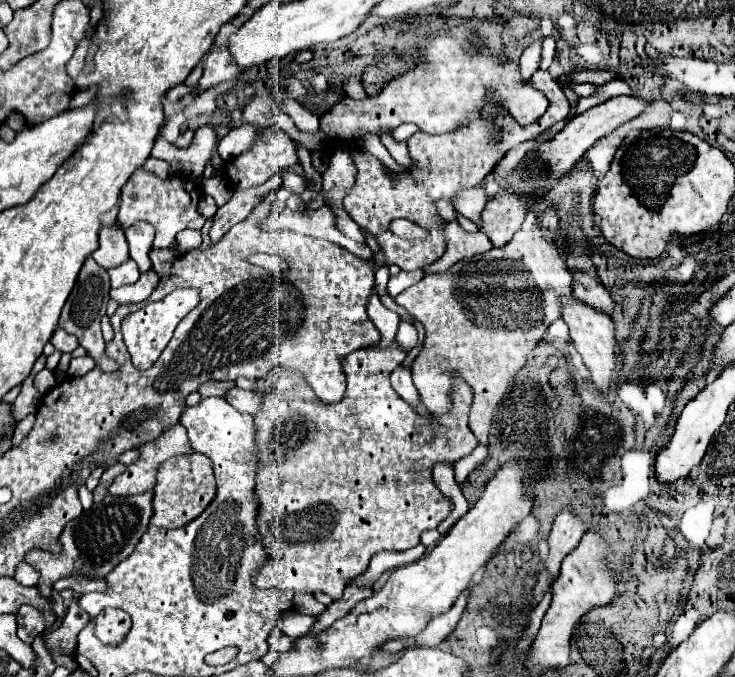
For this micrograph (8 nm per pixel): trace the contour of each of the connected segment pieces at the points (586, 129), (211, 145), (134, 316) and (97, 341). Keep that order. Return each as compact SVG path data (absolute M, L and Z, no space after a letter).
M614 96L614 98L610 98L610 100L606 100L606 102L598 104L598 106L594 106L590 110L582 112L580 116L574 116L564 126L564 130L560 134L556 134L550 142L546 142L546 144L542 144L538 148L538 158L542 162L548 162L550 168L552 168L548 184L552 184L556 178L560 178L566 170L570 170L596 140L600 140L602 136L610 134L612 130L616 130L624 122L640 116L650 104L652 104L652 100L644 100L644 98L636 98L636 96Z
M214 126L200 128L200 132L196 134L190 148L176 148L174 144L170 144L162 136L158 136L150 156L164 158L166 162L170 162L170 166L176 174L180 172L180 174L200 176L208 158L210 158L210 152L216 148L218 140L220 140L220 136L218 136L218 130Z
M180 288L174 290L172 294L164 296L158 302L150 302L136 312L124 316L122 320L122 334L124 334L124 344L132 356L132 362L136 368L148 368L154 364L154 356L160 356L168 340L172 338L174 328L178 322L198 304L198 292L194 288Z
M92 256L86 258L80 274L78 274L78 280L76 280L76 286L62 310L62 316L60 316L60 328L78 336L78 342L82 348L86 348L88 356L92 356L96 362L100 362L100 368L102 370L116 370L118 364L108 360L104 356L104 338L102 338L102 332L100 332L100 318L106 314L106 304L108 304L108 290L110 290L110 280L108 280L108 274L102 266L96 264L96 260Z

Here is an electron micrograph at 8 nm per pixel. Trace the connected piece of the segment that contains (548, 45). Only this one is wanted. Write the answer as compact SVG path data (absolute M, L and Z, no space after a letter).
M546 36L544 38L544 48L542 48L542 60L540 60L540 68L542 70L550 68L552 60L554 60L554 54L556 54L556 40L554 40L554 36Z

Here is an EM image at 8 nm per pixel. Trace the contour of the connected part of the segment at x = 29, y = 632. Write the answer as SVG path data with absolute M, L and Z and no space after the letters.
M20 606L18 614L18 637L25 643L31 644L34 638L46 630L54 622L54 614L40 614L34 606Z

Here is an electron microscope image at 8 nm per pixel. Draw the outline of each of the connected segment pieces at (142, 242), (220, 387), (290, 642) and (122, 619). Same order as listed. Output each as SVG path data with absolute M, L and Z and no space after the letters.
M136 222L134 226L130 226L126 230L126 240L130 246L130 258L138 264L140 272L148 272L152 268L148 252L152 248L152 240L154 240L154 230L152 226L148 226L146 222Z
M208 382L208 384L200 386L198 392L200 392L202 398L212 398L212 396L224 398L224 394L226 394L230 388L234 388L234 386L236 386L234 382Z
M278 628L272 632L270 636L270 646L276 650L276 652L288 652L292 646L296 646L296 640L298 638L290 638L290 636L284 636Z
M104 610L96 618L96 634L104 644L120 642L130 630L130 618L122 610Z

